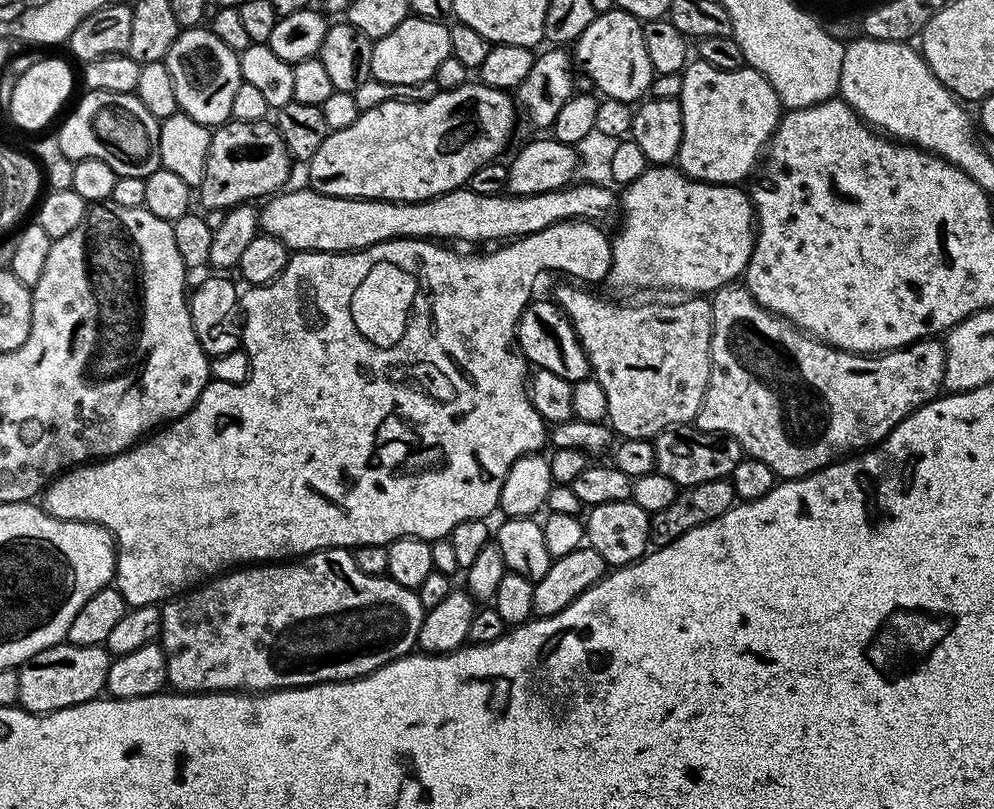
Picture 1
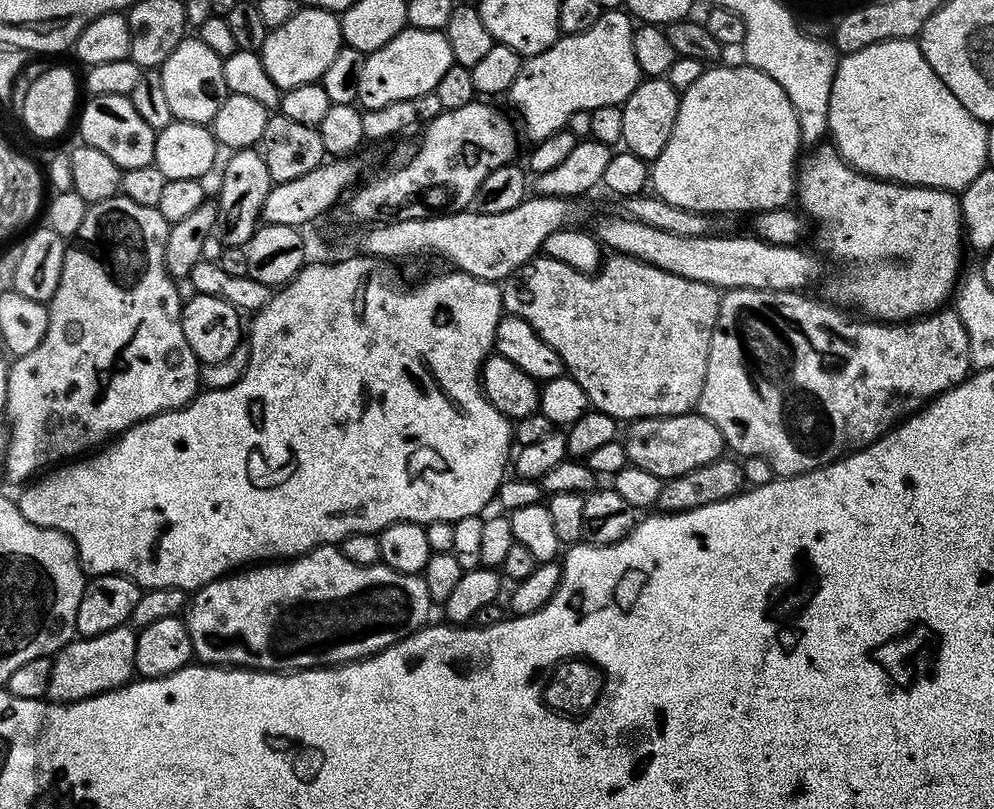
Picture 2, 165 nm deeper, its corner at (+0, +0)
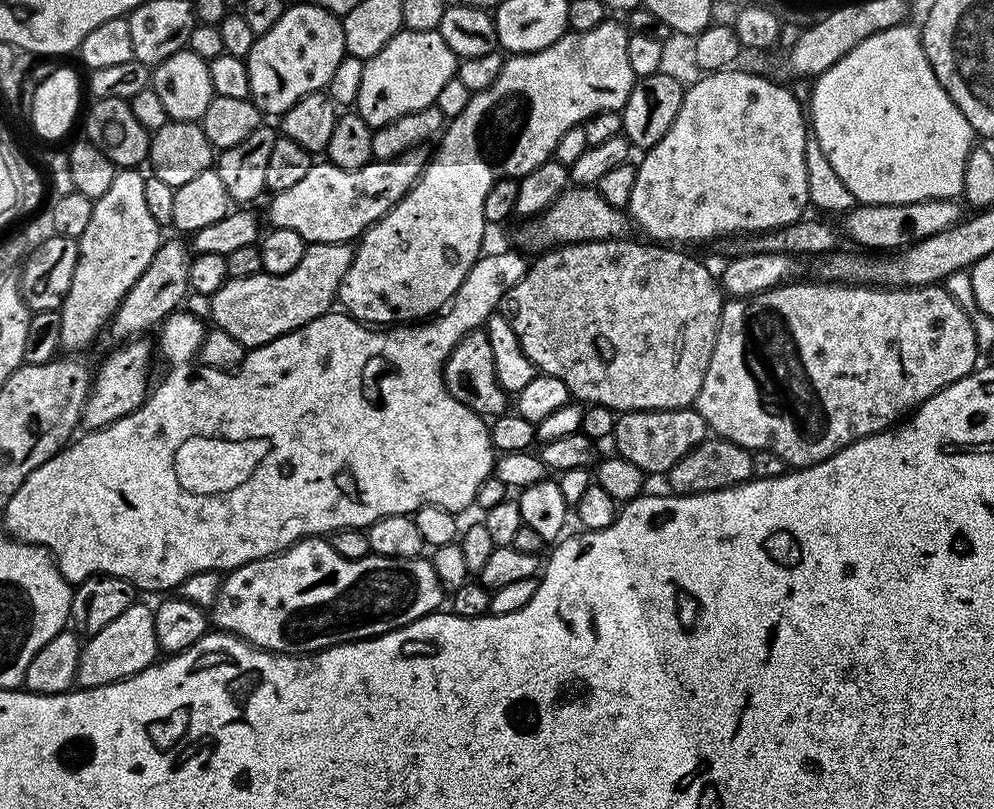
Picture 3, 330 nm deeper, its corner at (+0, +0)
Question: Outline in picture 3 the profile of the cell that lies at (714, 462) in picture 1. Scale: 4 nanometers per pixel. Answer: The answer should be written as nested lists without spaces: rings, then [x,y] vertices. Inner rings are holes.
[[[655,408],[649,412],[622,412],[616,417],[616,425],[610,437],[616,443],[615,455],[634,462],[646,474],[666,474],[678,458],[690,454],[694,446],[709,439],[710,429],[702,414],[691,408]]]

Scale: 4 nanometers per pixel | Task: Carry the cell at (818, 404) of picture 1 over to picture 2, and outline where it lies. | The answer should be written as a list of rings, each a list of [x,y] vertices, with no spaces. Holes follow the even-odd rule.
[[[729,288],[720,297],[720,309],[712,331],[710,358],[706,366],[706,382],[702,386],[698,411],[701,416],[714,422],[718,430],[722,430],[724,443],[731,451],[733,448],[734,451],[740,452],[736,454],[741,457],[766,458],[777,477],[801,476],[803,472],[813,472],[816,468],[831,464],[833,460],[839,460],[849,452],[859,452],[879,440],[893,425],[923,408],[929,400],[936,399],[943,392],[949,392],[954,386],[968,379],[972,367],[966,326],[962,326],[962,318],[954,310],[937,310],[915,320],[903,322],[881,322],[875,318],[857,318],[823,299],[811,300],[808,294],[800,292]],[[836,332],[848,332],[848,340],[843,340]]]

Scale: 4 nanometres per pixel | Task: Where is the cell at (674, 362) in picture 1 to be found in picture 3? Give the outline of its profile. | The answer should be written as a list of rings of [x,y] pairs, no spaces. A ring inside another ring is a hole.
[[[625,238],[623,240],[591,240],[590,242],[578,242],[577,244],[562,244],[558,248],[549,248],[537,255],[536,260],[527,265],[524,276],[515,286],[509,288],[504,293],[502,301],[502,308],[512,321],[512,329],[518,338],[518,342],[522,346],[522,350],[526,354],[526,358],[530,358],[530,362],[538,369],[543,375],[553,376],[554,378],[562,378],[562,382],[566,382],[566,386],[570,390],[573,398],[580,402],[587,402],[589,405],[601,404],[607,408],[612,409],[613,412],[619,414],[622,412],[649,412],[655,408],[691,408],[695,405],[698,394],[702,390],[702,381],[706,379],[706,366],[710,366],[710,358],[714,354],[714,346],[718,338],[718,326],[720,325],[720,315],[726,303],[725,297],[722,295],[722,289],[718,283],[717,277],[712,276],[712,272],[700,260],[695,260],[692,256],[687,256],[684,250],[676,246],[661,246],[656,242],[643,242],[639,244],[638,241],[632,240],[633,238]]]

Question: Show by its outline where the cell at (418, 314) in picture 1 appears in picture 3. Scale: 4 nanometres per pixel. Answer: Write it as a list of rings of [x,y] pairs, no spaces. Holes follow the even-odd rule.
[[[519,251],[516,252],[481,255],[460,289],[452,295],[446,310],[427,322],[388,326],[381,330],[379,327],[360,323],[343,310],[333,310],[325,316],[314,318],[314,322],[306,322],[306,326],[290,334],[282,334],[282,338],[274,338],[274,342],[266,346],[251,349],[235,371],[198,367],[194,357],[200,346],[201,329],[188,325],[188,316],[184,310],[172,312],[158,328],[158,356],[168,363],[169,368],[169,372],[161,378],[160,385],[157,388],[155,385],[145,396],[144,403],[139,404],[130,414],[118,418],[105,428],[85,431],[81,440],[73,439],[58,454],[54,454],[54,458],[42,462],[42,466],[38,466],[38,470],[34,470],[24,479],[22,486],[18,486],[18,490],[2,510],[3,531],[22,544],[37,544],[39,548],[48,549],[60,573],[73,586],[92,576],[103,574],[128,580],[141,593],[168,594],[179,589],[180,583],[190,578],[190,574],[224,574],[244,564],[284,552],[297,540],[320,538],[325,534],[338,532],[341,528],[367,529],[369,524],[378,522],[383,516],[415,514],[427,504],[437,504],[457,514],[463,513],[463,508],[471,509],[478,494],[478,486],[482,486],[482,482],[493,475],[494,449],[485,417],[458,402],[458,398],[454,398],[450,390],[446,390],[444,363],[446,358],[450,358],[452,348],[458,346],[465,334],[487,325],[489,316],[501,307],[504,293],[523,278],[526,260],[519,256]]]

